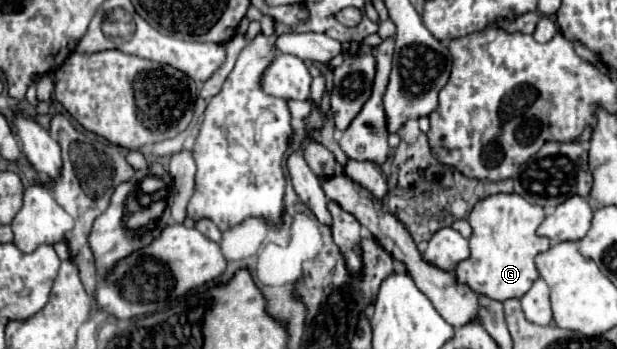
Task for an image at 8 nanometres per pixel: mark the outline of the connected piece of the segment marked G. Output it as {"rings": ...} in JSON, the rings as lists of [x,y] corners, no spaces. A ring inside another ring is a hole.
{"rings":[[[497,193],[481,199],[469,217],[473,227],[473,235],[469,239],[471,255],[455,269],[457,281],[471,287],[477,295],[485,295],[501,303],[507,299],[521,299],[539,279],[535,257],[551,247],[549,239],[537,237],[535,233],[543,217],[543,207],[535,207],[515,193]]]}

